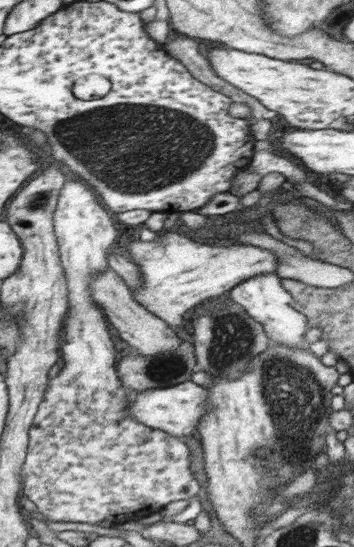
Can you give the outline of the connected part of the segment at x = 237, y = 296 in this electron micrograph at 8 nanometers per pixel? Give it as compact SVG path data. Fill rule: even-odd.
M257 274L253 278L249 277L249 280L237 284L227 294L229 300L239 303L251 318L262 324L269 340L273 340L274 344L310 350L310 344L305 343L307 319L301 312L288 305L291 302L291 294L282 287L282 279L277 274Z

